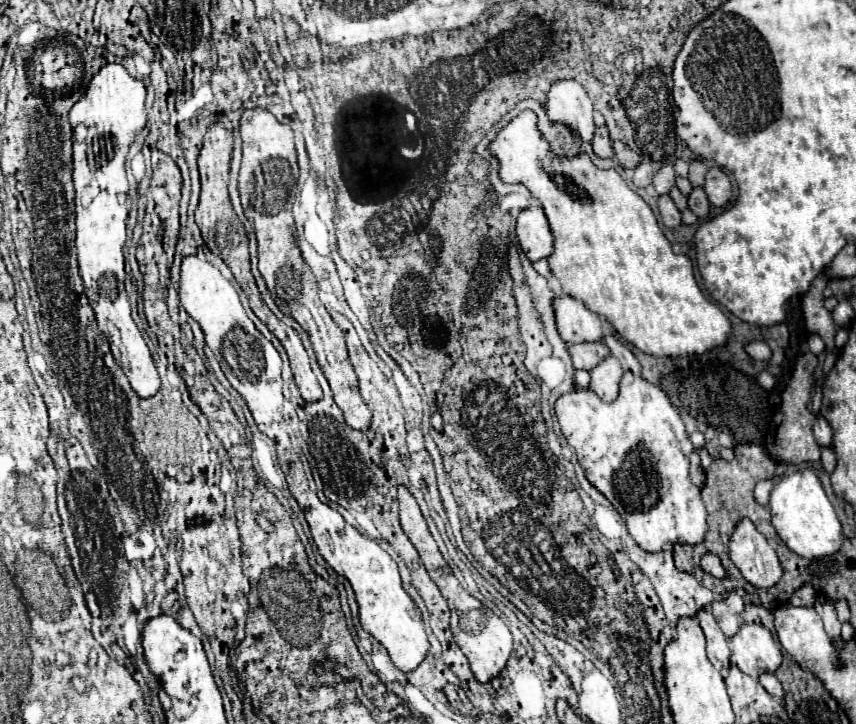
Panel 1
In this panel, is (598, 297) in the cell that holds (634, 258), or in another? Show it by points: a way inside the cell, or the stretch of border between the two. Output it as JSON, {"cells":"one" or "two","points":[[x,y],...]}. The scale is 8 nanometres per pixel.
{"cells":"one","points":[[622,272],[604,272]]}

